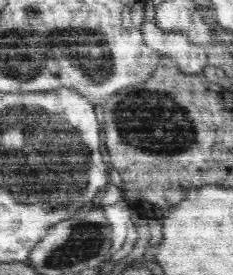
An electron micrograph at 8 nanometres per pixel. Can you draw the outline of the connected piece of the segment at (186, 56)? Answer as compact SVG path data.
M149 20L141 23L140 31L149 48L169 56L185 74L203 73L210 65L206 49L189 42L188 36L182 32L163 32Z

